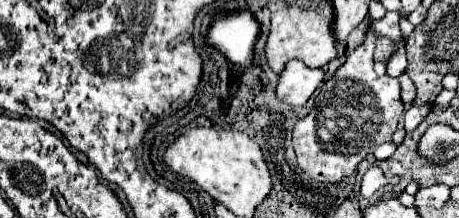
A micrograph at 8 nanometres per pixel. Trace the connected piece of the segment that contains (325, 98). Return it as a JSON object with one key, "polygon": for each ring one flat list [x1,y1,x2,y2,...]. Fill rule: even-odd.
{"polygon":[[372,32,366,34,366,40,346,58,346,62,334,72,334,76,330,80,326,80,326,84,322,84,320,94,314,100,314,110,310,110,310,114,306,118,300,118,294,126,294,134,292,134,292,144,296,150,296,158,298,158,298,166,312,178,318,182,340,182,342,178,350,176,356,172,356,166,368,158,368,154,374,154,374,150,384,144,384,142,392,142,392,134,398,128,398,120,400,114,404,112,404,104,400,100,400,84,396,78,390,76,378,76,374,72,374,48,376,48,376,36],[326,120,332,120,334,126,326,126]]}

